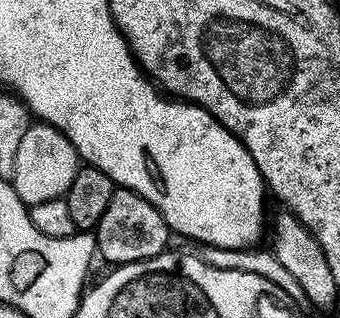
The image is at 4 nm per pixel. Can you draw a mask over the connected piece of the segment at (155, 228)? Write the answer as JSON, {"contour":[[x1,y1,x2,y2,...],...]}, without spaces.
{"contour":[[117,187,114,188,111,195,111,203,107,203,107,211,103,211,103,219,99,219,95,236,97,236,97,249,101,252,102,259,110,261,110,266,116,267,118,265,130,265,136,261,146,261,166,252,170,248,171,230,161,212,150,201,143,199,143,195,139,195,133,189]]}

